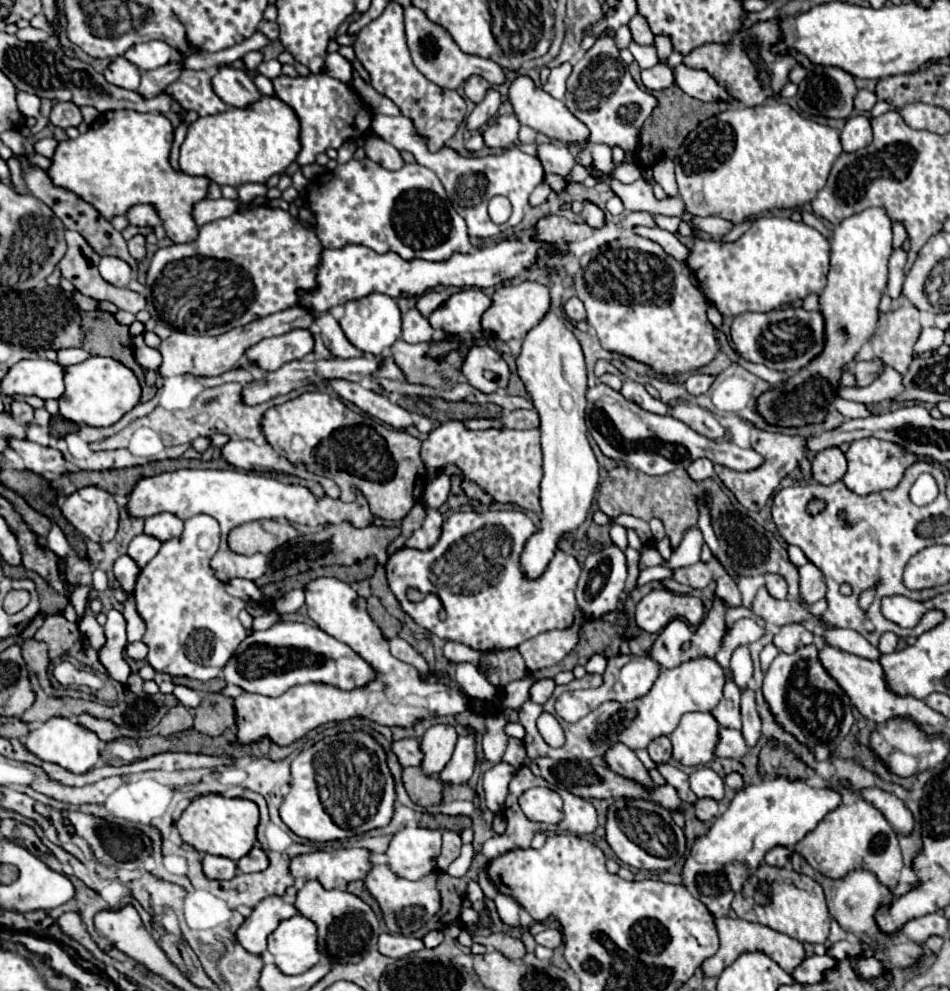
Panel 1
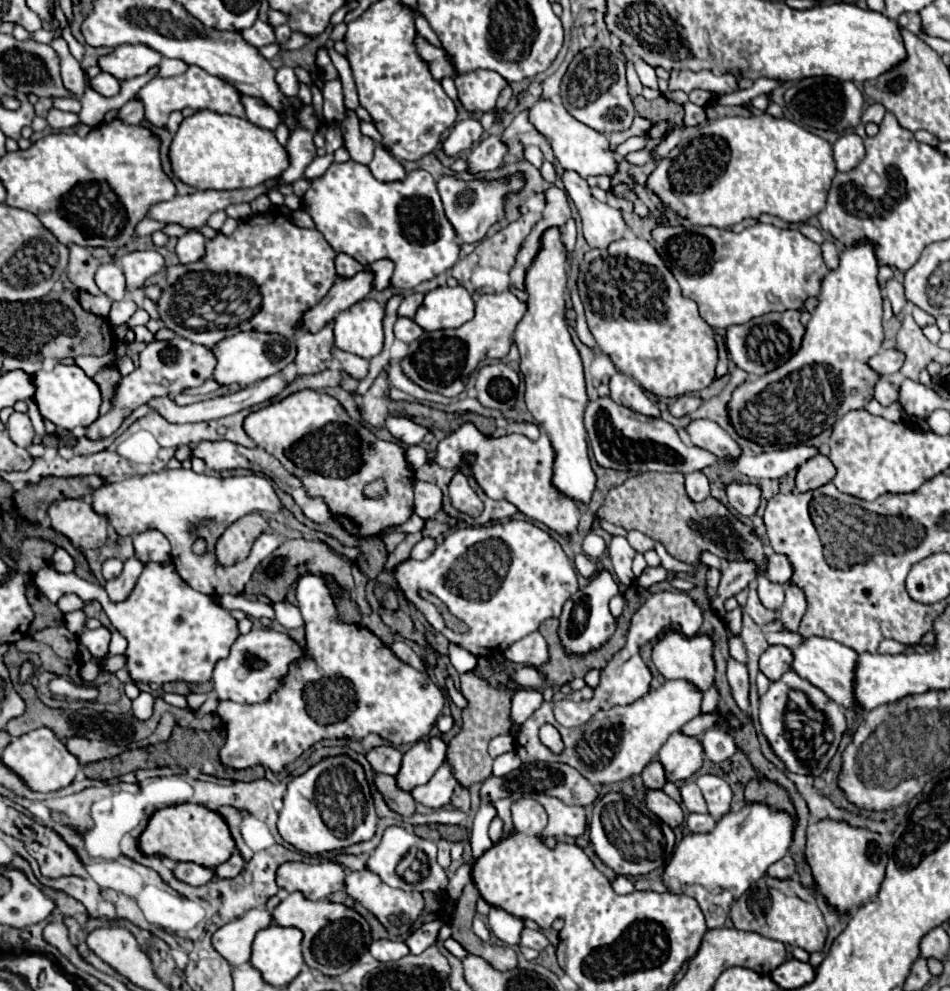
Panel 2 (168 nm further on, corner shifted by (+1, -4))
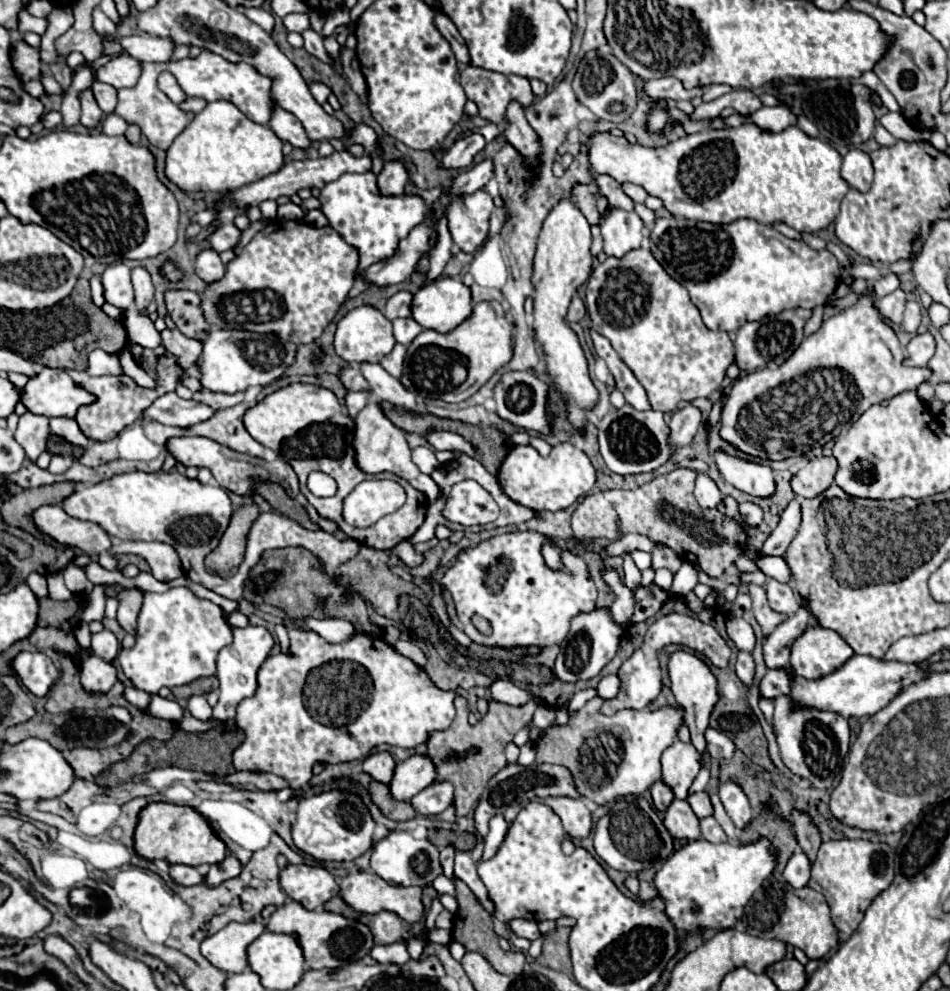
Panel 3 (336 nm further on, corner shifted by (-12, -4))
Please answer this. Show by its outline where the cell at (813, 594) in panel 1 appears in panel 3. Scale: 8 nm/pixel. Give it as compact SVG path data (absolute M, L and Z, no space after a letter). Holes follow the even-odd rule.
M801 606L795 616L787 618L773 634L769 634L763 642L763 658L767 668L787 668L789 654L791 654L791 642L803 632L803 626L809 622L809 612Z

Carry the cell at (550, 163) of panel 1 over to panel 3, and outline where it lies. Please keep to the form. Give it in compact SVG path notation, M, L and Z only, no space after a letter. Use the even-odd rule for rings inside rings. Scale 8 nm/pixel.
M613 210L601 224L601 234L605 240L605 254L623 258L629 250L641 246L643 222L635 212Z

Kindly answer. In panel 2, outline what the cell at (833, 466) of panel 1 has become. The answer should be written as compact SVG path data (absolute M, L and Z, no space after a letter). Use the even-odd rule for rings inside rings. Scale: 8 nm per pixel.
M816 454L814 458L810 458L808 462L804 462L798 468L796 474L796 490L798 492L808 492L814 488L820 488L824 484L828 484L836 474L836 466L830 462L828 456Z

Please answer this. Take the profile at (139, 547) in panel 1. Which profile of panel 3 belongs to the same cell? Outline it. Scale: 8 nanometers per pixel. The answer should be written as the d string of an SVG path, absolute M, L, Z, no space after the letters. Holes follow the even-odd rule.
M123 590L119 594L119 612L117 612L117 622L127 634L135 634L137 628L137 616L141 610L143 594L139 590Z

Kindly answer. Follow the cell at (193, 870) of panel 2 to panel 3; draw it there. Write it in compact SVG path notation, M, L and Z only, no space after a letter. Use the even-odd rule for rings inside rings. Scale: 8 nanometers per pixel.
M183 864L169 866L169 876L173 878L173 882L177 882L181 886L203 884L203 872L199 868L193 868L193 866L183 866Z

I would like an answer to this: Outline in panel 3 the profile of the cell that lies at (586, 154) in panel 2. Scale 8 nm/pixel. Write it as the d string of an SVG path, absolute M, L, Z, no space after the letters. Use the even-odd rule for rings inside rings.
M743 124L727 130L705 130L699 134L683 136L661 148L647 148L641 144L629 144L623 136L611 136L609 132L597 132L589 140L589 162L593 174L609 174L619 184L633 182L645 188L649 196L663 200L663 206L673 216L689 220L703 220L711 224L729 224L739 218L755 218L763 224L783 222L799 232L819 232L827 228L839 214L839 204L849 186L839 174L841 156L833 146L819 138L809 138L797 126L789 126L783 132L765 132L755 124Z

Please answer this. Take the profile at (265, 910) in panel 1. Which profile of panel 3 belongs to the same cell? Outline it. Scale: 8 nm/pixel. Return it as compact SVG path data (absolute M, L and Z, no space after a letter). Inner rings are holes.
M251 920L245 924L231 922L213 936L201 942L201 954L219 970L227 974L245 972L247 966L247 946L265 930L263 924Z

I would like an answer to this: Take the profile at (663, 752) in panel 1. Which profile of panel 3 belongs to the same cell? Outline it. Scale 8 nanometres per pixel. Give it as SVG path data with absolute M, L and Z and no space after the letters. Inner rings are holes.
M655 782L655 786L651 786L651 796L653 796L653 806L659 812L665 812L669 808L669 804L673 802L673 794L671 790L667 790L667 786L663 786L663 782Z

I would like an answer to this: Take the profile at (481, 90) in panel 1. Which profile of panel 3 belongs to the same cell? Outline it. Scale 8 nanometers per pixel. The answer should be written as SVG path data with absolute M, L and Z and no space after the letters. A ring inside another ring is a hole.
M465 66L461 70L461 86L467 94L469 100L473 100L479 106L479 116L497 124L501 130L507 126L507 106L509 102L519 102L523 108L529 108L535 102L535 94L529 86L529 80L523 76L513 76L513 74L499 74L493 70L483 70L479 66Z

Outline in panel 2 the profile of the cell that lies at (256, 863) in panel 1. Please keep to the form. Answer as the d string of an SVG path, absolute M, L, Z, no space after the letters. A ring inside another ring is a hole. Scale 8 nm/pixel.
M234 852L228 862L224 862L222 866L214 868L216 878L234 878L234 876L238 876L244 870L244 864L246 864L246 860L242 858L242 854Z

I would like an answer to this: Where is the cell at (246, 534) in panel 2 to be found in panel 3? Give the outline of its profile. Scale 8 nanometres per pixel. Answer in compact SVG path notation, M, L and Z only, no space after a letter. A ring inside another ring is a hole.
M249 504L249 506L241 506L241 508L233 510L229 526L219 540L219 546L213 552L209 552L205 558L205 566L211 572L215 572L223 578L235 574L235 570L239 568L239 562L243 562L245 536L251 528L251 522L257 516L259 516L257 504Z

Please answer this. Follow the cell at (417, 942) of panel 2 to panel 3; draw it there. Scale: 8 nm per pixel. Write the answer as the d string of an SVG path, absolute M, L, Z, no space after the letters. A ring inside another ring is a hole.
M415 936L415 938L407 940L407 942L405 942L405 946L407 946L407 952L409 952L409 956L411 956L413 960L417 960L417 958L423 954L423 946L425 946L425 940L421 940L419 936Z

